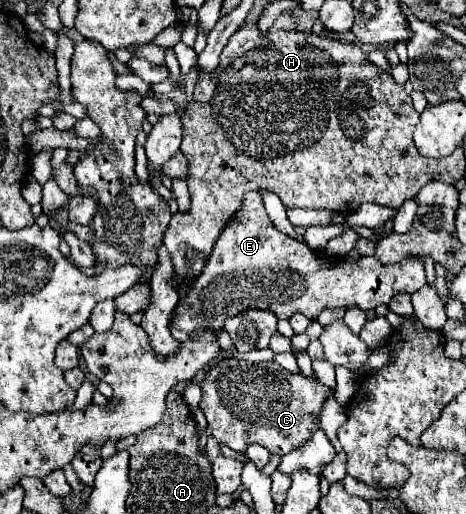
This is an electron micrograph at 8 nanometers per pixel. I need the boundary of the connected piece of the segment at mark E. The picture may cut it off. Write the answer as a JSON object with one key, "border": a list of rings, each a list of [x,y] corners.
{"border":[[[256,191],[244,195],[244,205],[236,215],[242,219],[242,223],[228,225],[220,233],[220,239],[214,245],[212,257],[208,259],[208,265],[190,285],[188,297],[184,297],[184,301],[178,305],[176,317],[172,319],[172,325],[176,329],[188,331],[188,333],[198,331],[198,329],[220,331],[228,317],[234,317],[236,313],[242,313],[246,309],[272,311],[278,319],[290,319],[294,313],[302,313],[308,319],[318,319],[320,311],[326,307],[358,305],[360,309],[368,311],[368,309],[376,309],[382,303],[390,303],[390,299],[398,293],[416,293],[426,283],[424,265],[418,257],[406,257],[394,265],[382,265],[376,257],[360,257],[358,261],[350,261],[342,257],[342,261],[336,259],[336,265],[328,263],[326,261],[328,257],[320,257],[302,241],[296,241],[288,237],[286,233],[280,233],[278,229],[274,229],[274,225],[270,223],[266,215],[262,195]]]}

